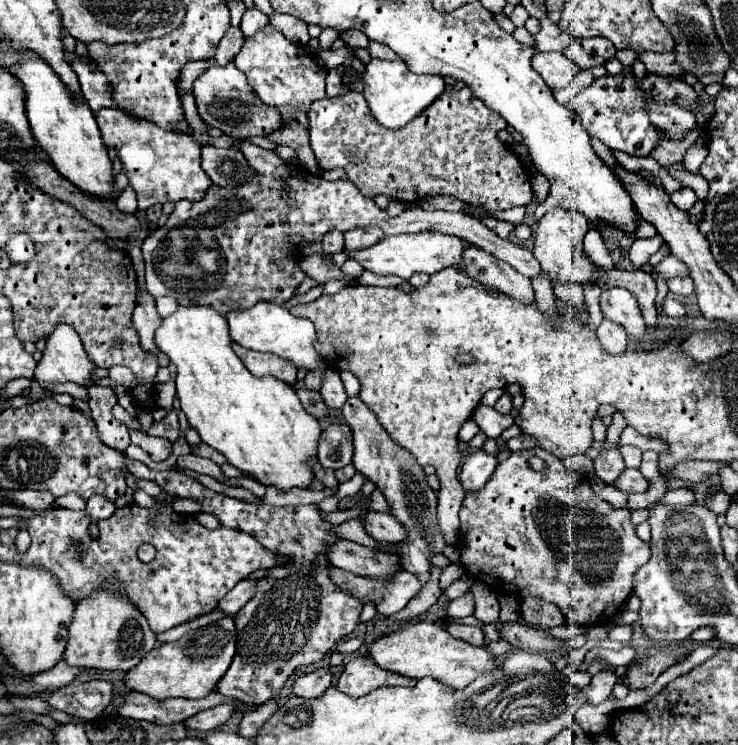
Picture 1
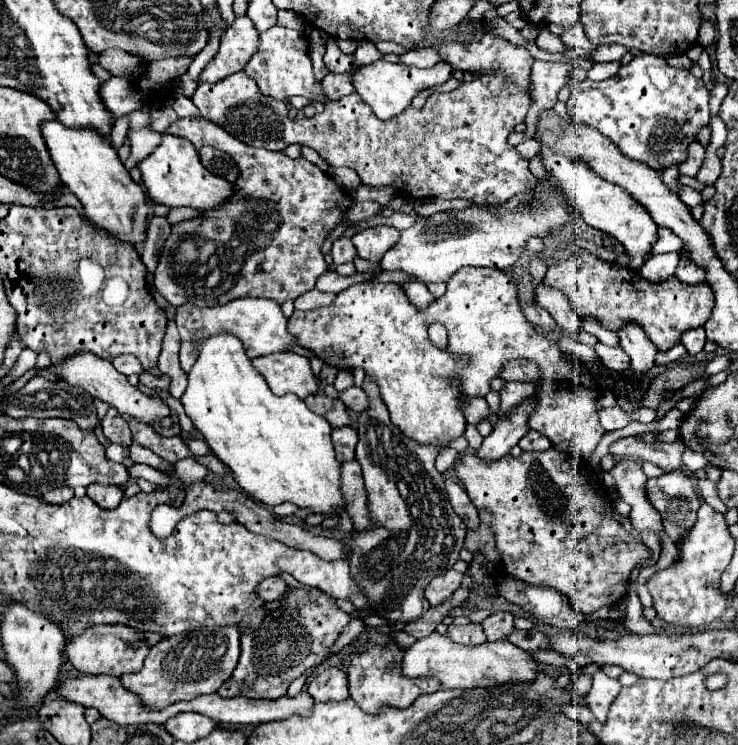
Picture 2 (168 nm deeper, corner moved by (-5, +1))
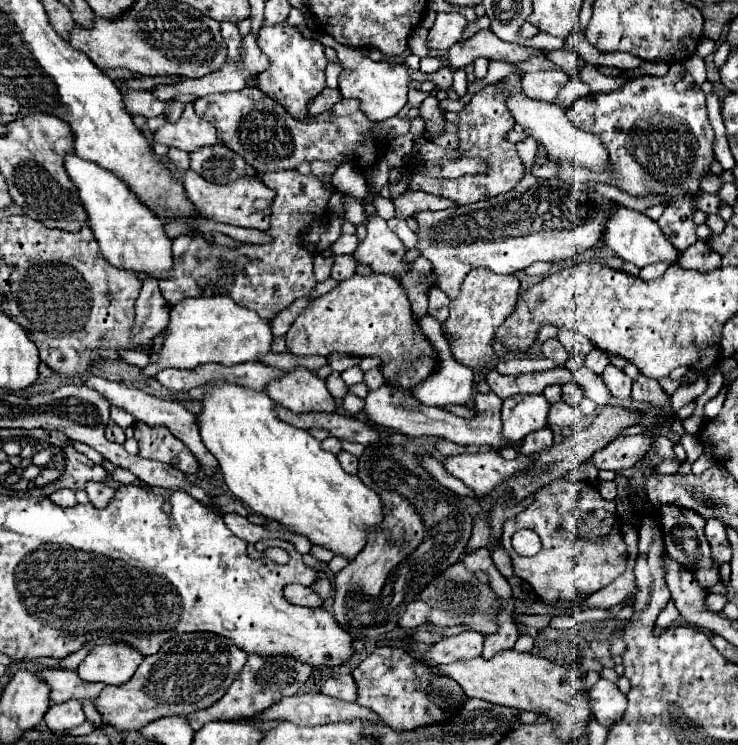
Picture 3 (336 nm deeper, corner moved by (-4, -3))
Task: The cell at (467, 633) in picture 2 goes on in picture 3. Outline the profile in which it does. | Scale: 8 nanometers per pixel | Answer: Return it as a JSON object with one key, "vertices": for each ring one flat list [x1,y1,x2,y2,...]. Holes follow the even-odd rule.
{"vertices":[[464,631,452,637,444,637,426,651,426,659,434,663,452,663,456,659,472,659,482,655,484,635,478,631]]}

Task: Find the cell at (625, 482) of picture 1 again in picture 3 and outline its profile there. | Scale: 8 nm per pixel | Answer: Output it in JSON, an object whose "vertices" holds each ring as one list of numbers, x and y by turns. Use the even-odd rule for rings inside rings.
{"vertices":[[662,505,660,507,660,519,662,519,662,529,664,529,664,543,666,543,666,553,676,559,680,565,690,565,696,569,696,581,704,587,710,589,712,585,718,583,718,567,712,567,710,561,710,547,704,537,704,523,706,519,700,517,694,511,682,509,678,505]]}

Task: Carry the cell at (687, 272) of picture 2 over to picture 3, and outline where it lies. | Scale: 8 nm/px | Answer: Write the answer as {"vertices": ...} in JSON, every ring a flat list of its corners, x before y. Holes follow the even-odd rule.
{"vertices":[[698,241,680,253,678,265,682,269,694,269,700,273,710,273,710,271,720,267,720,255,716,251,712,251,706,241]]}

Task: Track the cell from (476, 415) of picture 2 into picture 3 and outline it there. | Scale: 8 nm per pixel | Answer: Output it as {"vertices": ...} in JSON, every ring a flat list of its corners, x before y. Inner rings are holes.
{"vertices":[[452,355,440,359,440,367,432,379,426,379,416,387,414,397,424,405,448,407,448,405,470,405,474,393,472,369,456,363]]}

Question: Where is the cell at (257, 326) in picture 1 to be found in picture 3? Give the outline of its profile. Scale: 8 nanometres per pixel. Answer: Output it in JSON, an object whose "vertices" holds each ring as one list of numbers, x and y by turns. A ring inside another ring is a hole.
{"vertices":[[200,297,184,299,170,307,170,323,164,347,158,355,150,355,149,364,141,370,143,377,152,377,160,369,194,369,202,363,238,365,246,361,260,361,270,353,272,327,260,319,256,311,234,303,228,297]]}

